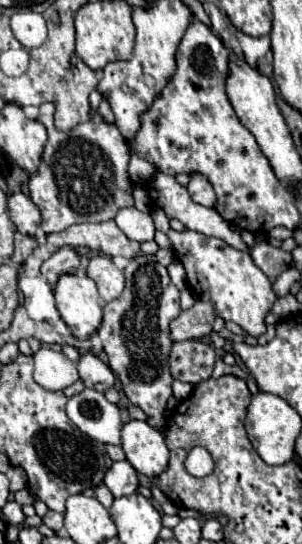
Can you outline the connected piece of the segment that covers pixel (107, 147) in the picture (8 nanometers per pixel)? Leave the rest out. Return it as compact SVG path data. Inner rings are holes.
M53 105L39 107L39 121L47 129L47 145L39 165L39 173L29 179L29 197L39 207L43 217L43 231L63 231L75 223L109 221L123 207L133 207L133 181L127 173L129 147L115 125L107 125L99 115L89 123L61 133L53 125Z

